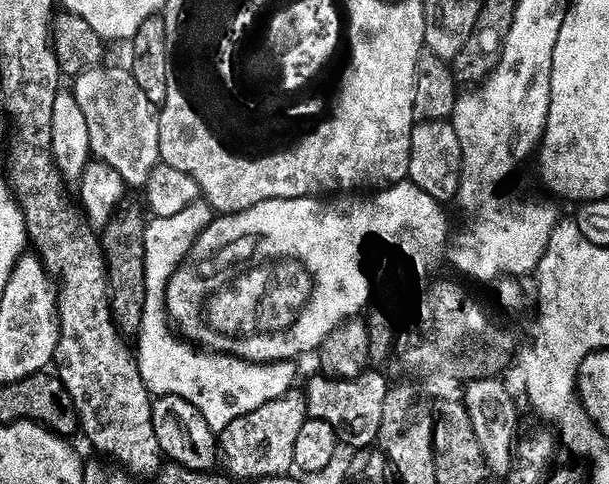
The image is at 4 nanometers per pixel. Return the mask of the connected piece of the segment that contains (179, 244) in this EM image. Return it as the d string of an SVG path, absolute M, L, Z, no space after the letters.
M198 200L175 212L175 216L150 217L146 221L143 236L145 299L141 327L135 335L135 353L139 376L143 376L143 384L149 389L150 395L174 394L190 401L203 414L210 428L220 432L227 428L227 424L231 424L231 420L250 414L255 408L290 393L294 389L297 370L304 376L314 373L315 358L313 354L301 354L295 361L248 362L246 358L234 358L232 354L198 352L173 330L174 335L169 331L171 319L165 308L165 289L171 276L177 273L189 255L193 241L214 217L215 211L208 202Z

